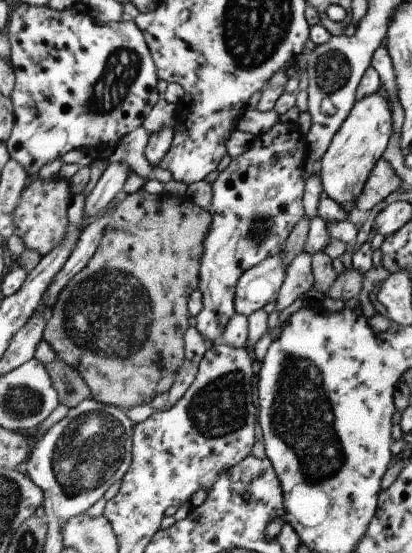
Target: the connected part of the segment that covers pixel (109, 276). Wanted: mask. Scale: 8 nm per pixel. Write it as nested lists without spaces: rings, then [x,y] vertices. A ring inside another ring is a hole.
[[[144,188],[138,192],[129,193],[128,196],[117,204],[115,211],[109,216],[109,224],[106,225],[105,235],[102,237],[101,245],[97,253],[90,259],[88,266],[81,273],[78,273],[60,293],[57,303],[53,306],[52,318],[45,328],[46,342],[58,353],[58,358],[77,368],[84,377],[86,384],[91,388],[92,398],[107,405],[116,405],[124,410],[138,406],[138,404],[148,404],[159,394],[174,386],[179,370],[185,363],[185,336],[190,328],[189,302],[194,291],[199,290],[201,258],[205,252],[204,242],[212,230],[213,214],[205,208],[198,206],[187,195],[182,198],[178,195],[152,194]]]

